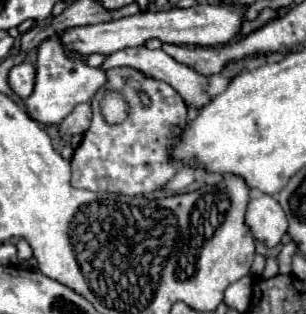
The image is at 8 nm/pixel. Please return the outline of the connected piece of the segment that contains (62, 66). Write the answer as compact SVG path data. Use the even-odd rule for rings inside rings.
M54 34L50 38L46 38L40 46L38 46L38 62L36 62L36 86L32 96L24 102L28 108L28 114L42 122L42 124L60 124L72 110L76 104L82 102L90 102L94 98L94 94L106 84L106 70L102 68L90 68L86 64L86 60L76 54L70 52L62 46L60 42L60 34Z

